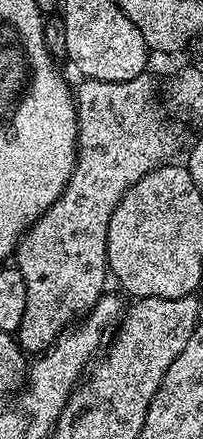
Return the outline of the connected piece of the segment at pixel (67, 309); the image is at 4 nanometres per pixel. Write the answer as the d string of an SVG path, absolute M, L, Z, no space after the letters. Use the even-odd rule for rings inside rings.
M149 73L123 82L105 82L82 78L73 91L74 107L78 117L78 155L72 176L64 192L44 213L36 219L21 240L16 251L16 265L24 284L28 284L28 301L24 307L24 320L16 335L23 351L45 352L53 346L67 329L79 321L98 301L107 289L108 267L106 264L106 241L108 224L116 204L148 172L167 165L170 158L182 146L182 130L166 119L158 103L158 86Z

